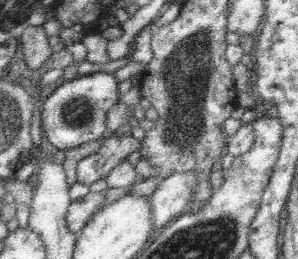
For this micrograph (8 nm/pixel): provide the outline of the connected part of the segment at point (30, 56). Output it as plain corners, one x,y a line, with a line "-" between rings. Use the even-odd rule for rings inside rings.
24,25
18,32
17,41
21,43
23,49
22,60
25,61
27,69
36,71
52,54
43,27

